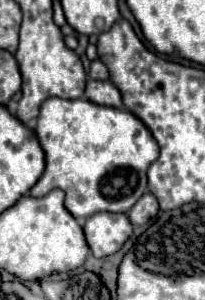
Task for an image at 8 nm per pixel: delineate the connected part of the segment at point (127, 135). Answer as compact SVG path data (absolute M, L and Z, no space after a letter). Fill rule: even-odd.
M49 97L41 105L35 133L45 151L45 173L31 195L43 197L53 189L65 191L65 207L77 219L97 211L127 213L147 193L147 169L157 159L159 147L145 123L127 109L97 105L85 97Z

